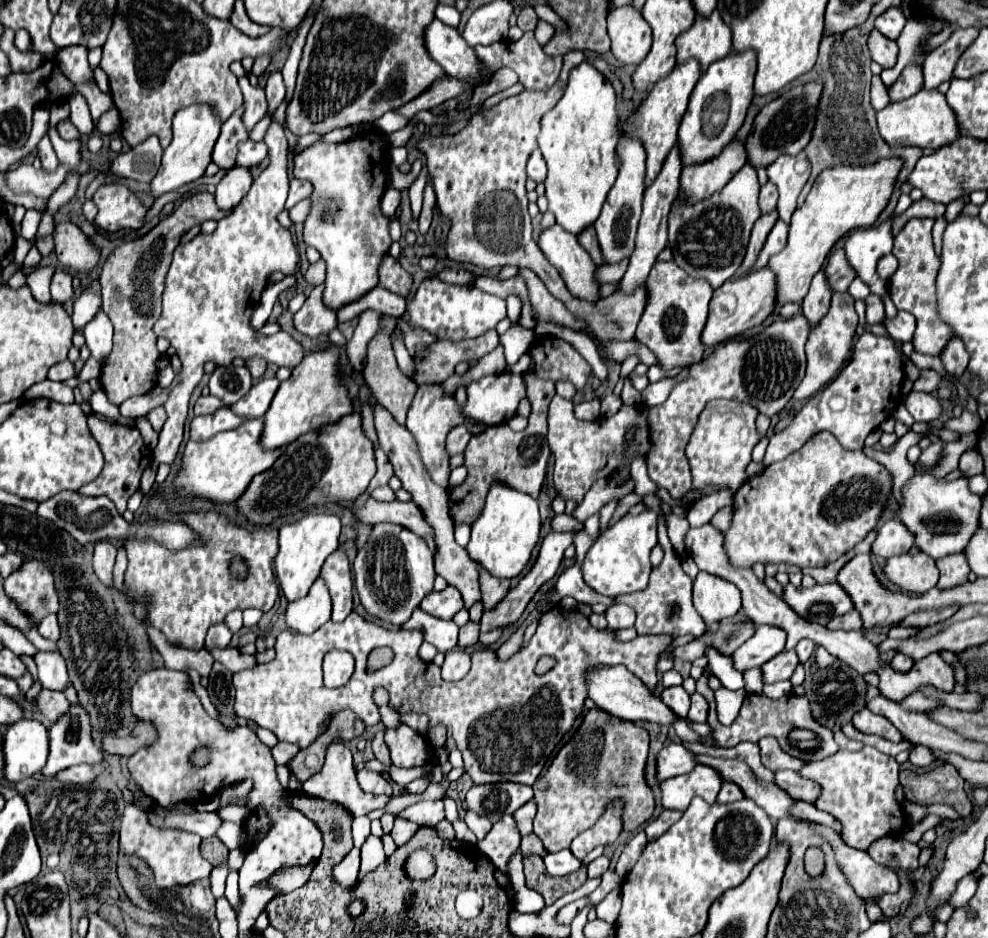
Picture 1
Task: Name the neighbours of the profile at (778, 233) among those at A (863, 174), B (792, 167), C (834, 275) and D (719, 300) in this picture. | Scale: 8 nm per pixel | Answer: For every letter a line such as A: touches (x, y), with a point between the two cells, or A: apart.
A: touches (782, 248)
B: touches (783, 220)
C: apart
D: touches (759, 269)

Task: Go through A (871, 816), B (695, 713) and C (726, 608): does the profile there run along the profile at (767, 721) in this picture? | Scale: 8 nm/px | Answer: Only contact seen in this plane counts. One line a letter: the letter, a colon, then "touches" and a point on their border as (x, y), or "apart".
A: touches (823, 759)
B: touches (706, 701)
C: apart

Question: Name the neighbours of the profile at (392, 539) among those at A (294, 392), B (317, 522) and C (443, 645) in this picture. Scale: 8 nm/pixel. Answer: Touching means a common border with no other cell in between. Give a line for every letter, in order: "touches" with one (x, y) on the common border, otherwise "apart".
A: apart
B: apart
C: touches (409, 617)

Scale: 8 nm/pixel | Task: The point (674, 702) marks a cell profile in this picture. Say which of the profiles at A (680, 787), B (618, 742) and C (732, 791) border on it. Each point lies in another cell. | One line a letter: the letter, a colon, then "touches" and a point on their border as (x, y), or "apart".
A: apart
B: apart
C: apart

